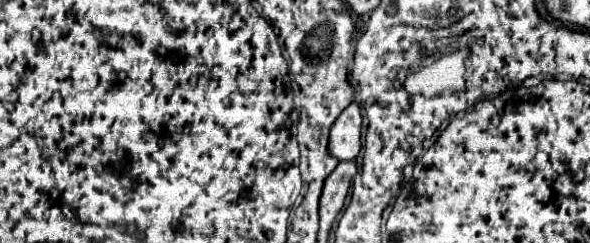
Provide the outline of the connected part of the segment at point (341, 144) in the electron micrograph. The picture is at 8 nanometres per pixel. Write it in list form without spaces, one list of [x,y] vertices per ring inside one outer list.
[[[355,101],[333,123],[329,151],[339,161],[351,161],[361,151],[361,123],[361,107]]]

